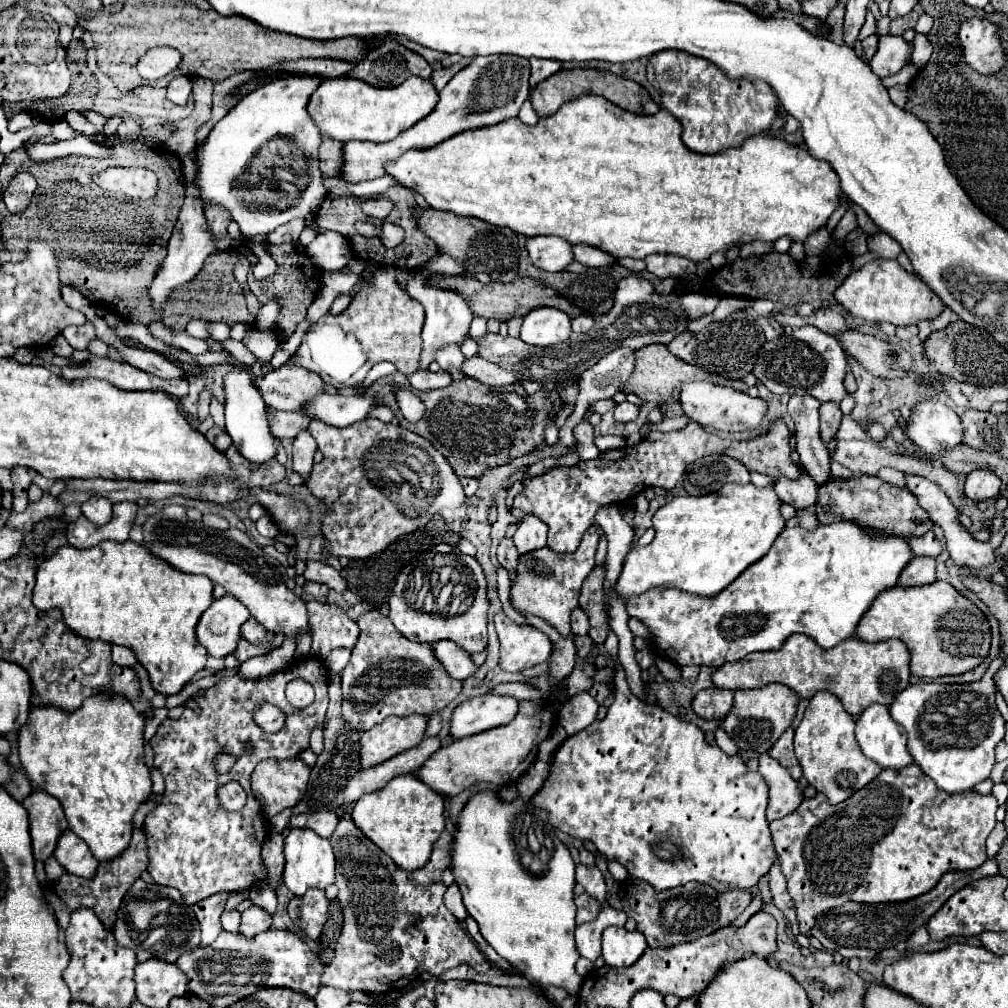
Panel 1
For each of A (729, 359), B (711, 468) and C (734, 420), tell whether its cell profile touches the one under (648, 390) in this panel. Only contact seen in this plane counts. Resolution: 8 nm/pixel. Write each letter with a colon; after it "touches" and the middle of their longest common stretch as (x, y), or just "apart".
A: touches (696, 366)
B: apart
C: touches (705, 381)

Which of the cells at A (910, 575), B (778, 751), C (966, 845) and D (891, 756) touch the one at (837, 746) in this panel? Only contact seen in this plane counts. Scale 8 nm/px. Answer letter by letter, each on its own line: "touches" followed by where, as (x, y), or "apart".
A: apart
B: touches (796, 755)
C: touches (851, 794)
D: touches (860, 747)

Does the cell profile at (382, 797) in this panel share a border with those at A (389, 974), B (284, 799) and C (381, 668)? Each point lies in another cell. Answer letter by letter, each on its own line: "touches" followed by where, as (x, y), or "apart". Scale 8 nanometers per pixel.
A: touches (375, 843)
B: apart
C: apart

